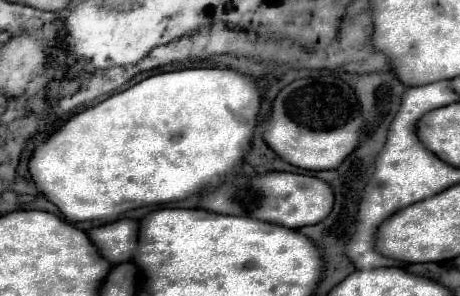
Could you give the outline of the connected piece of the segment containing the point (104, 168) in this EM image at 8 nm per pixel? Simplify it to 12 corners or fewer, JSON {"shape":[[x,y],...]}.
{"shape":[[154,74],[30,158],[68,222],[212,188],[242,164],[260,86]]}

